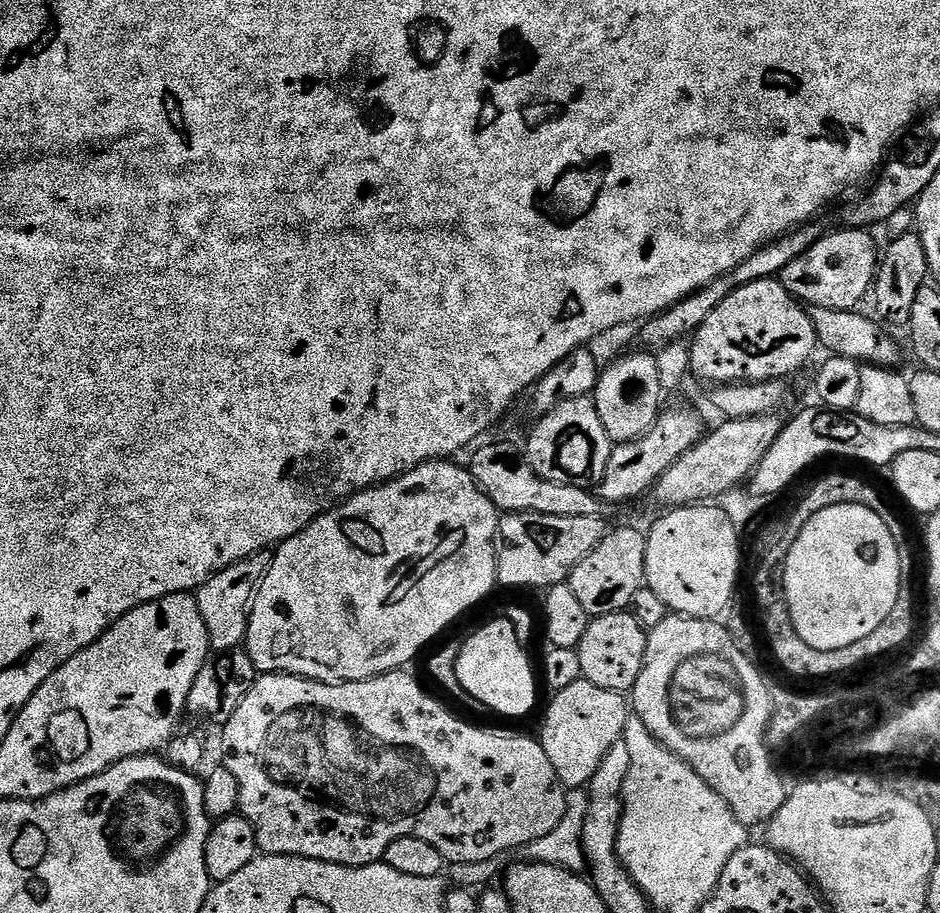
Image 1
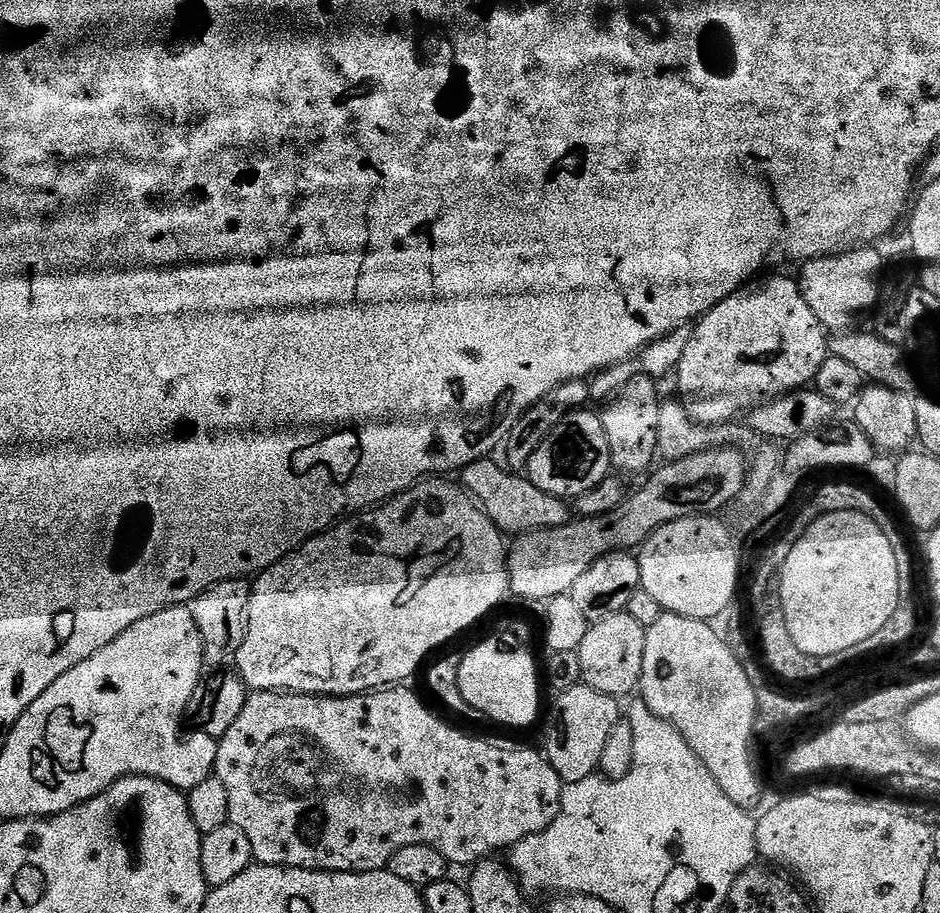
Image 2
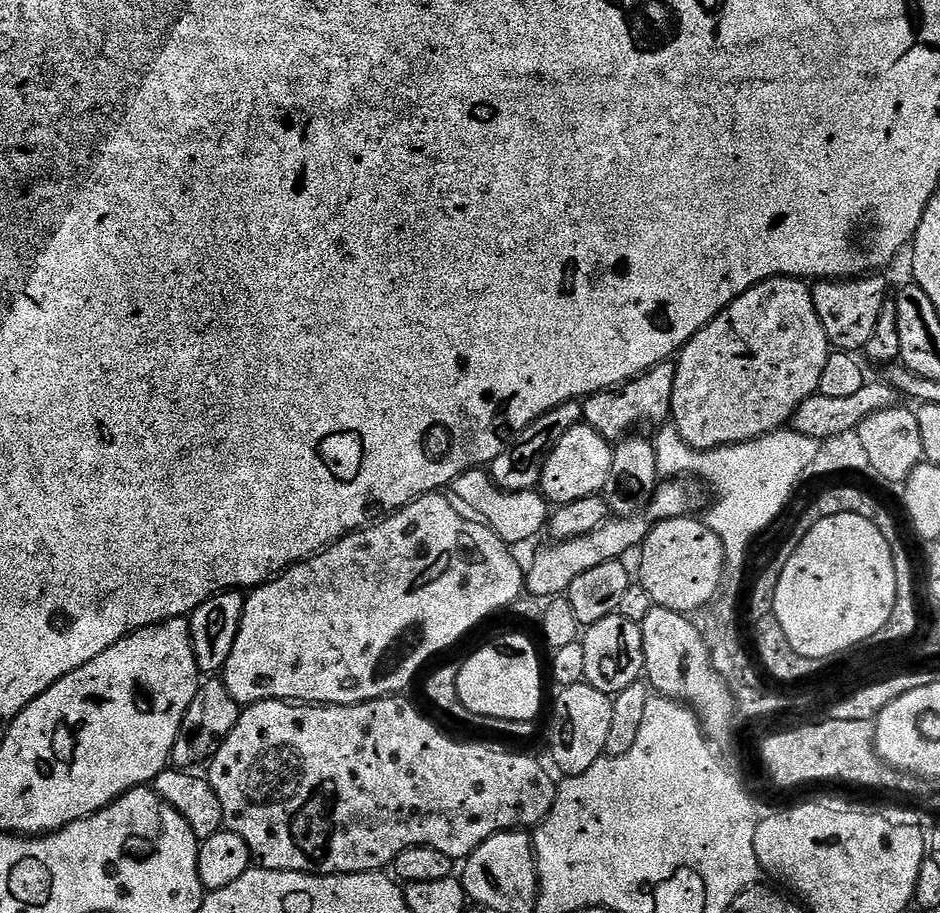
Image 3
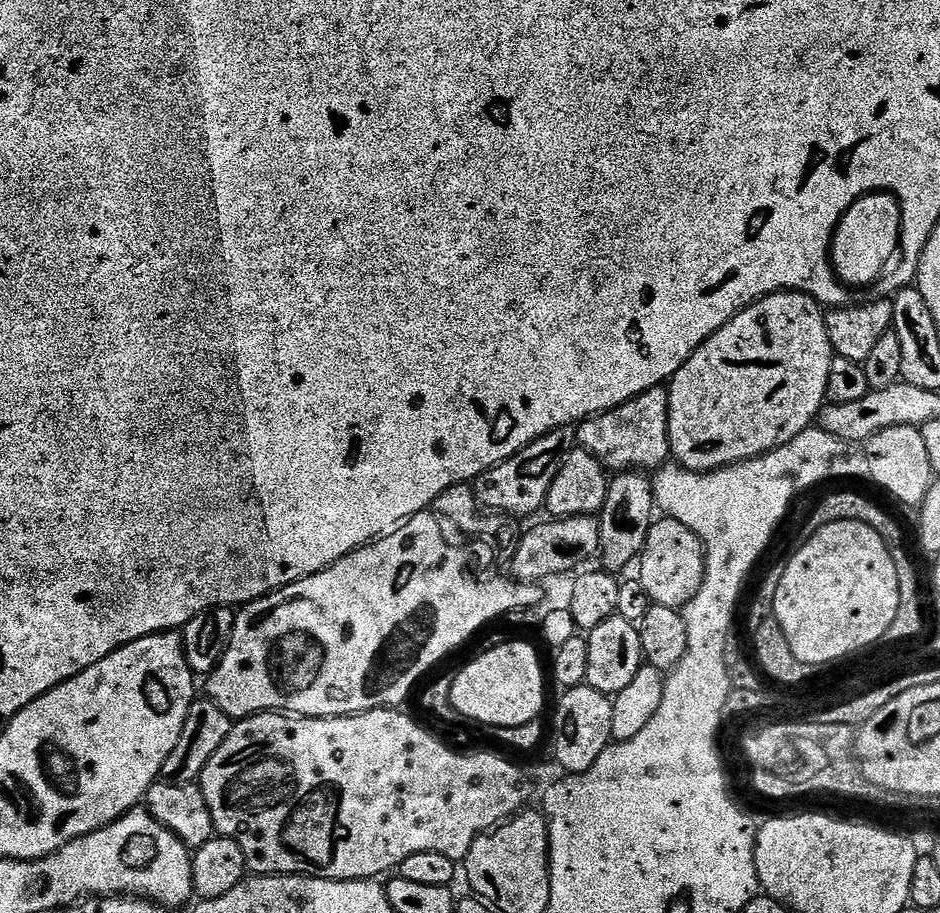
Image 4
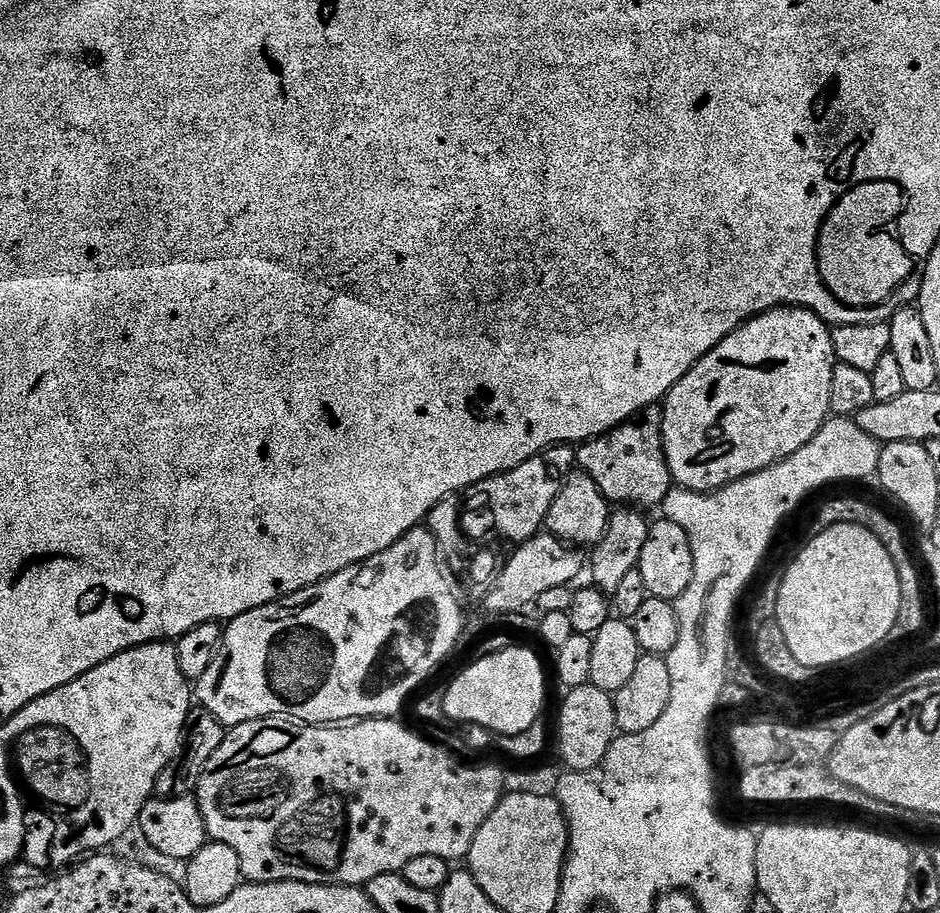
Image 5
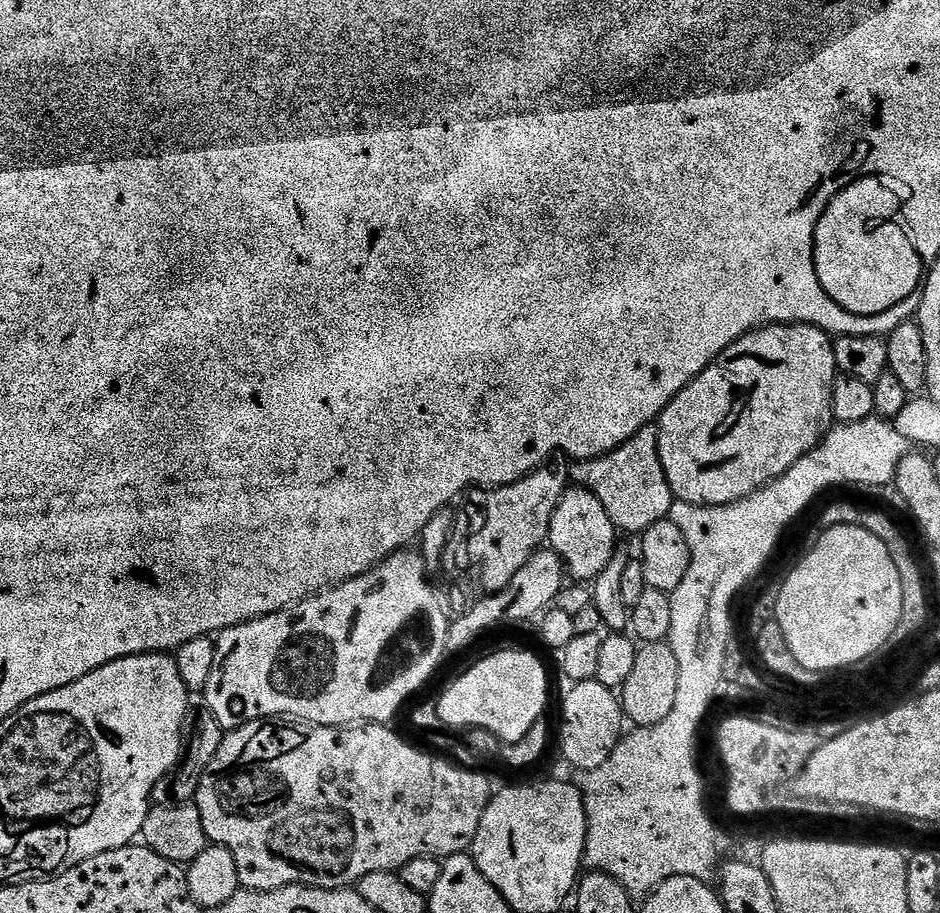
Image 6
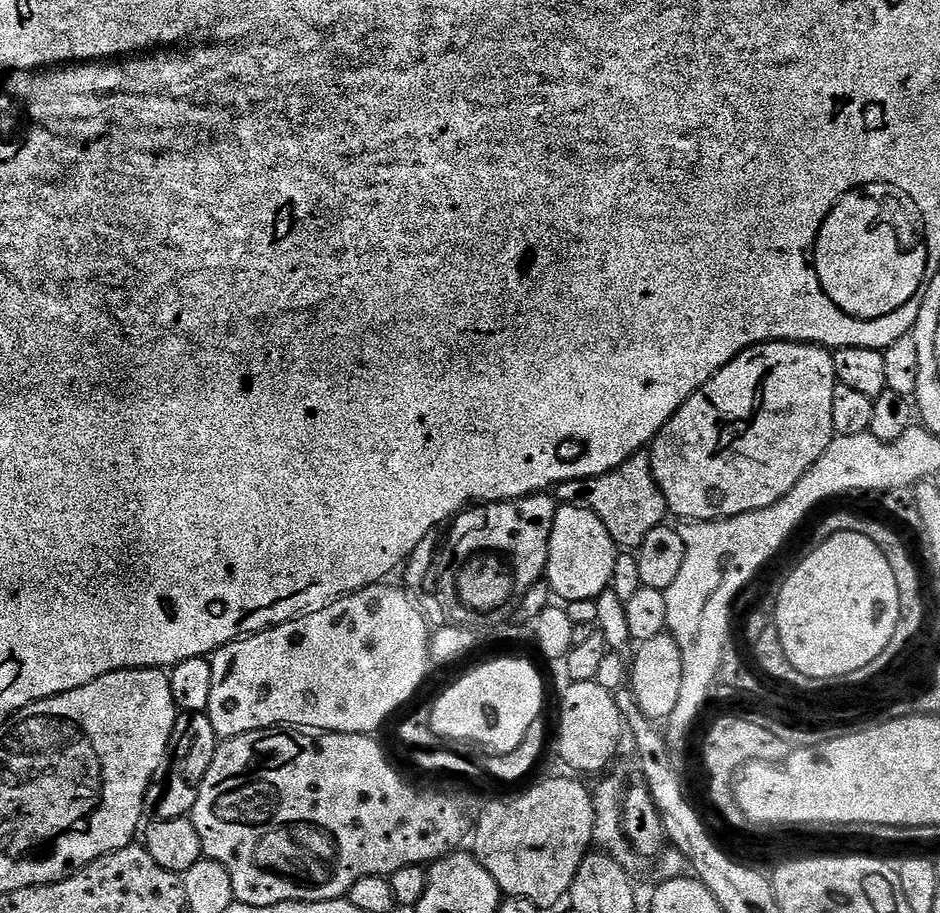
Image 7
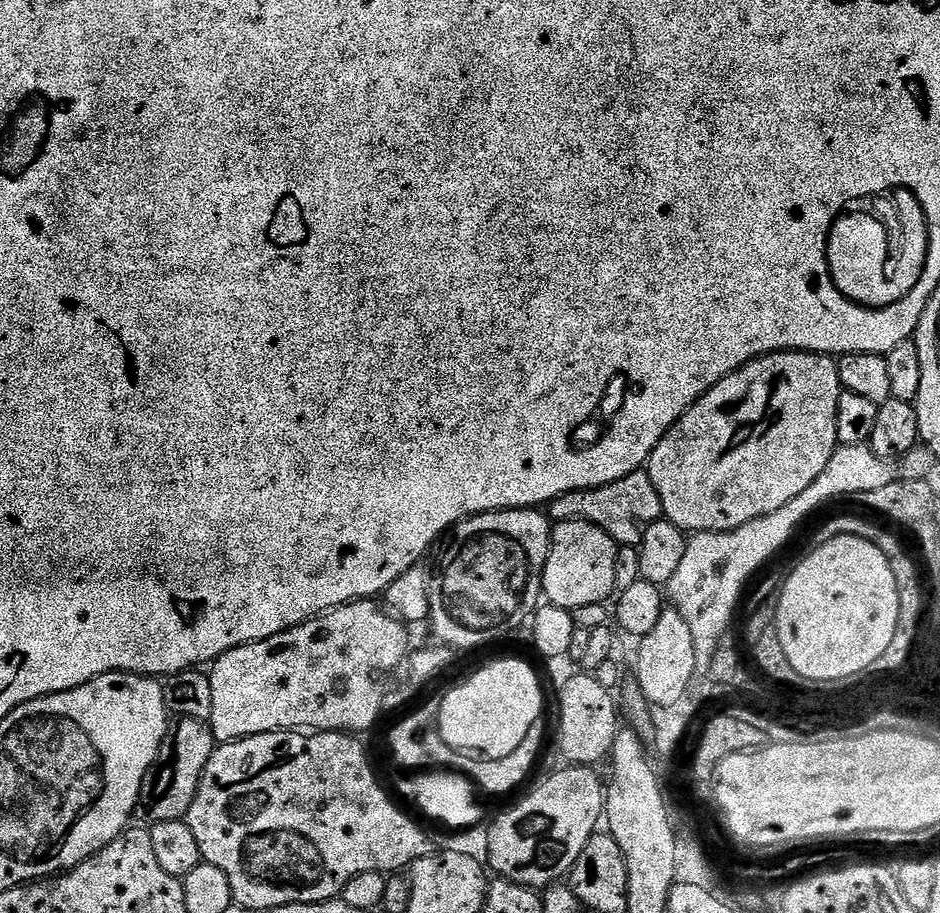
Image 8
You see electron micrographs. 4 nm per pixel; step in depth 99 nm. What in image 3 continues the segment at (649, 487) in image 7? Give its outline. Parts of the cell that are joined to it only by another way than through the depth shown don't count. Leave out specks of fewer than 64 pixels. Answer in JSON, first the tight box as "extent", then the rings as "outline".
{"extent":[583,362,675,442],"outline":[[[665,362],[654,366],[644,375],[628,381],[619,389],[618,394],[613,394],[611,391],[596,392],[583,401],[583,423],[590,425],[595,432],[602,434],[602,438],[606,438],[609,442],[623,441],[629,434],[640,430],[643,424],[663,425],[672,414],[675,377],[675,363]]]}

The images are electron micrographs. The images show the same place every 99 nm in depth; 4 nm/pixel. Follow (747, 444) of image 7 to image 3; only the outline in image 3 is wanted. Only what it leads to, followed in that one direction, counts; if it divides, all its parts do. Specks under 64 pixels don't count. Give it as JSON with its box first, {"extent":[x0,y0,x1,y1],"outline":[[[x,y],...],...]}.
{"extent":[671,276,830,452],"outline":[[[775,276],[769,280],[764,280],[760,284],[754,285],[746,294],[742,294],[726,306],[712,321],[690,342],[685,348],[681,348],[678,359],[675,361],[676,377],[674,378],[674,394],[672,395],[672,414],[671,423],[675,424],[682,438],[692,448],[697,448],[705,452],[715,448],[725,448],[727,444],[741,444],[756,440],[760,436],[765,436],[771,432],[779,432],[791,421],[792,415],[798,410],[802,402],[806,402],[811,396],[817,395],[820,391],[822,382],[822,370],[826,370],[826,362],[830,355],[830,345],[828,335],[822,326],[822,318],[818,318],[818,310],[814,310],[814,298],[812,297],[811,287],[803,279],[795,276]]]}

